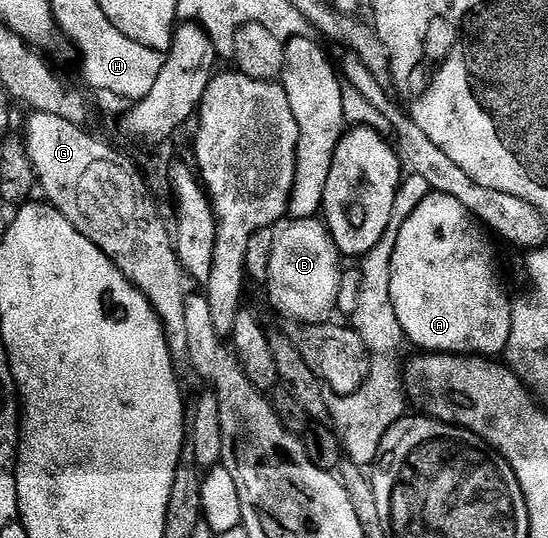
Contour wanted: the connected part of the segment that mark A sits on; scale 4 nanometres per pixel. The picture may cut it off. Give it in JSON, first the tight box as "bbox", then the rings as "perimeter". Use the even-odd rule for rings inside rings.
{"bbox":[392,193,512,357],"perimeter":[[[427,193],[416,213],[404,221],[392,257],[392,305],[407,340],[426,353],[449,353],[471,357],[498,357],[505,352],[512,333],[512,299],[506,296],[494,247],[474,214],[456,197]]]}

